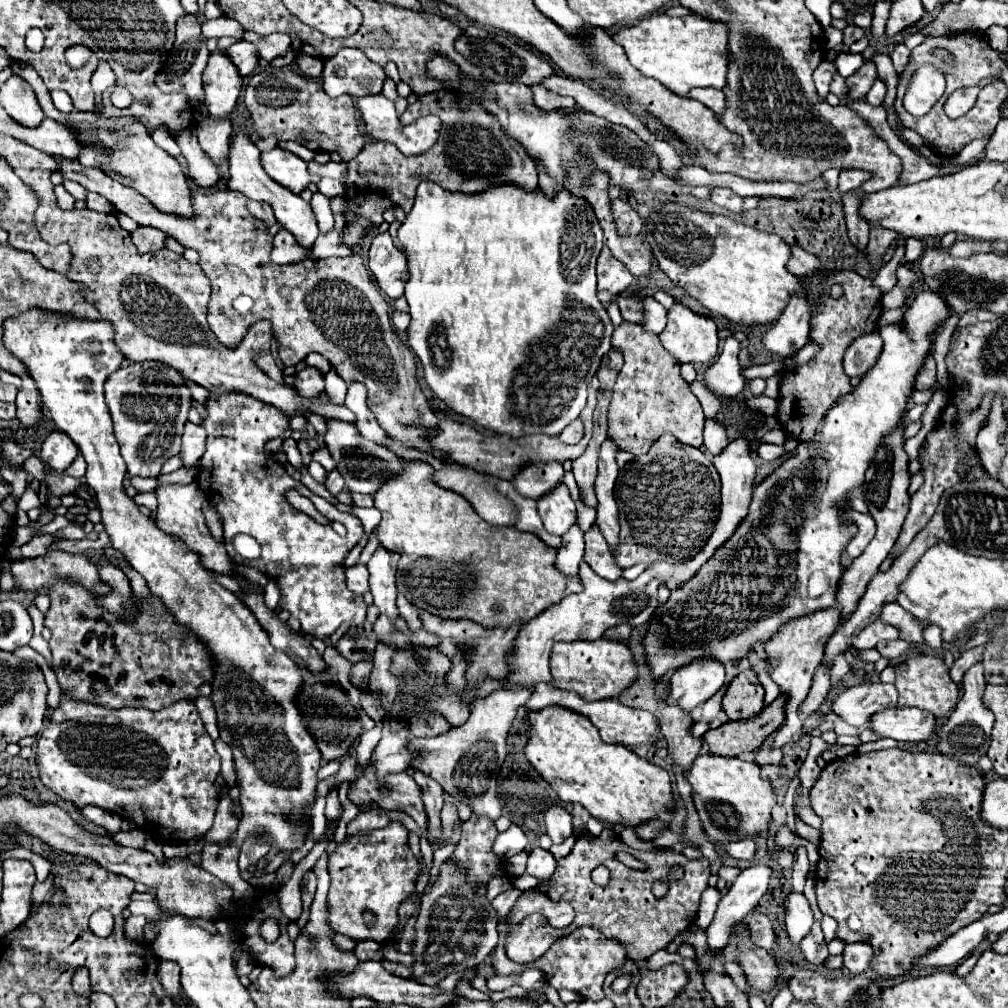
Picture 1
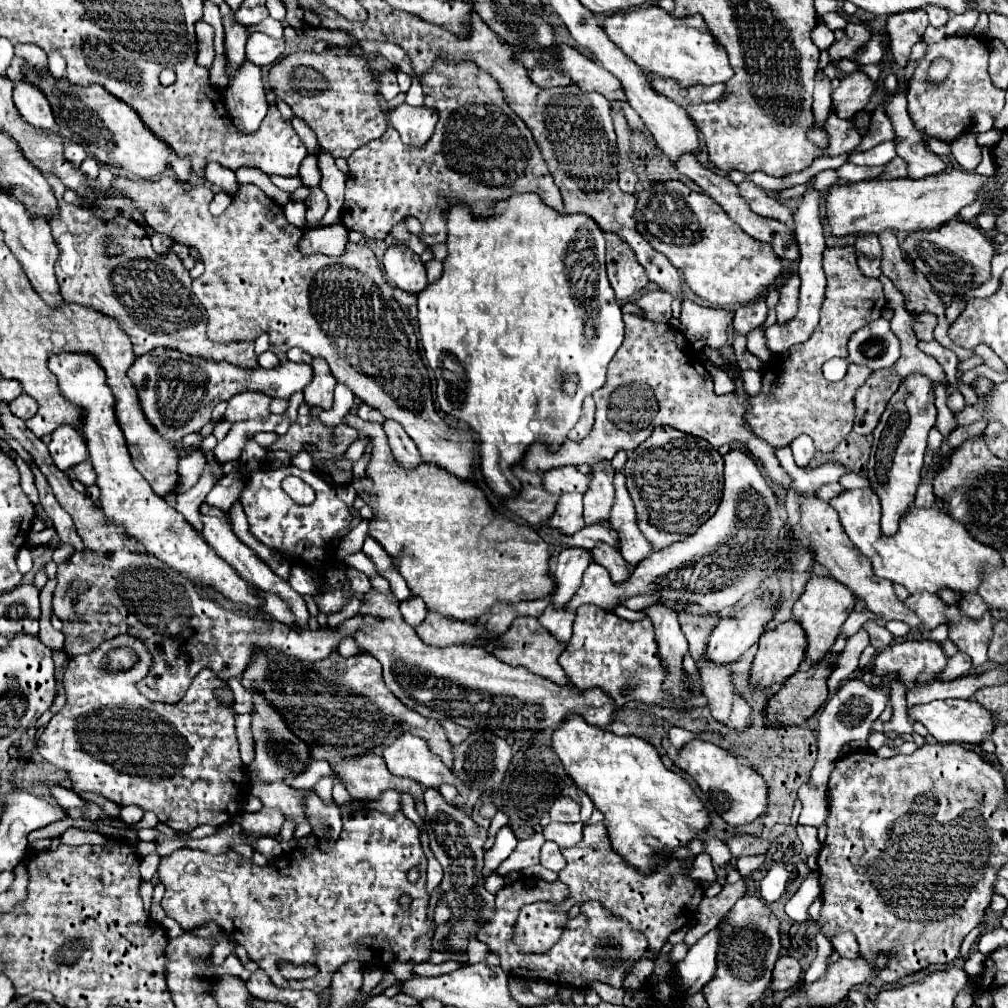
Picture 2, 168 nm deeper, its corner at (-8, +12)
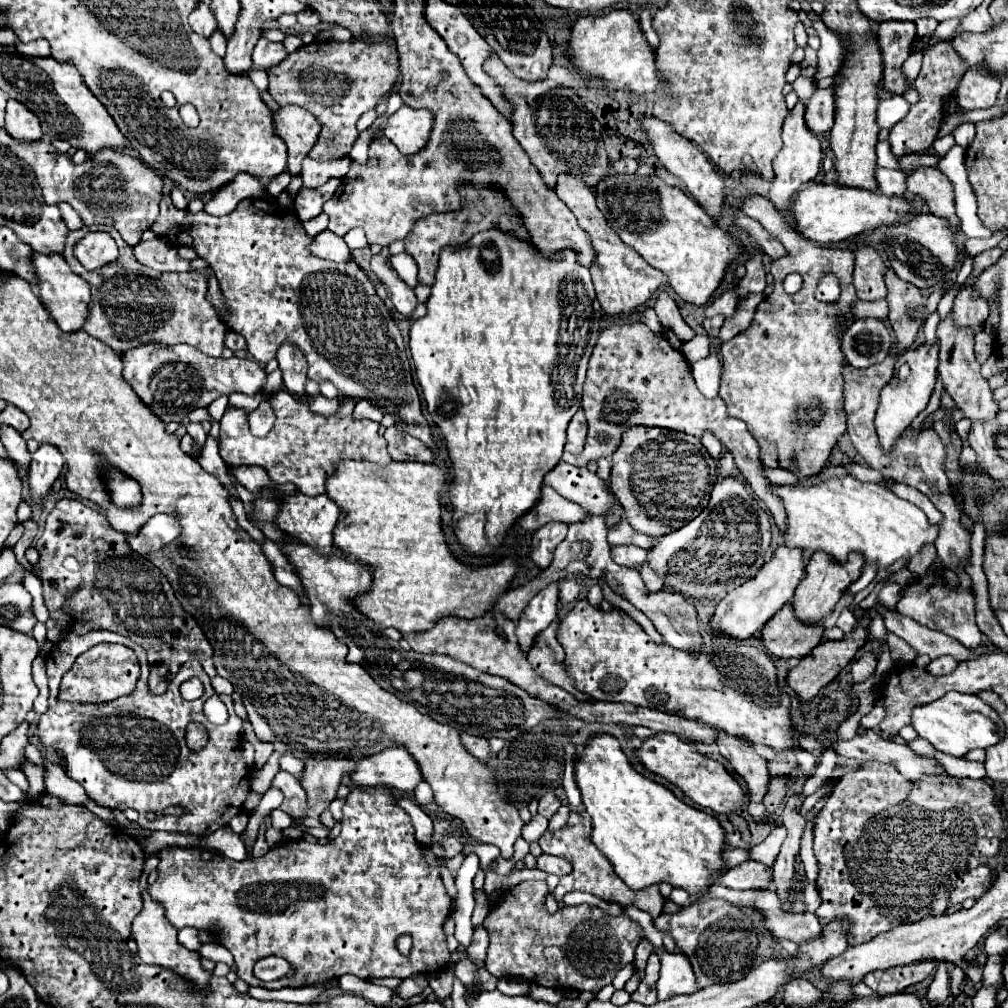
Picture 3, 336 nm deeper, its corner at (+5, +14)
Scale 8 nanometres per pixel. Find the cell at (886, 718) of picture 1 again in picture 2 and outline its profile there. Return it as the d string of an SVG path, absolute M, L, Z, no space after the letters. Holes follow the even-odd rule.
M934 700L922 706L914 706L908 710L908 716L912 720L922 722L928 732L942 744L982 744L988 734L994 732L994 720L992 712L986 710L976 700Z

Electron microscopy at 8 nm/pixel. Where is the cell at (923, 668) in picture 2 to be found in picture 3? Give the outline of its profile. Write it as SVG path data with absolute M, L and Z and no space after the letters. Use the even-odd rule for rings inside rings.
M865 652L861 658L857 658L857 660L853 662L853 668L851 668L853 682L859 684L861 680L871 678L873 672L875 672L877 660L879 660L879 652Z

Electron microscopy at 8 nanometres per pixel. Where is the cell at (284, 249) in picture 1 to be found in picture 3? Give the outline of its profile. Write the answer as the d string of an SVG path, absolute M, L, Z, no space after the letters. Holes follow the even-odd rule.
M323 230L321 234L313 236L309 250L313 256L319 256L325 260L333 260L333 262L349 260L349 248L345 240L337 238L337 234L333 234L331 230Z

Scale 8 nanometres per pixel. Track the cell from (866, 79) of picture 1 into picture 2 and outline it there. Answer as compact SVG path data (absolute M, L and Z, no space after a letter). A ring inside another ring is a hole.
M854 72L832 92L832 112L842 120L854 118L866 106L872 92L874 82L864 72Z

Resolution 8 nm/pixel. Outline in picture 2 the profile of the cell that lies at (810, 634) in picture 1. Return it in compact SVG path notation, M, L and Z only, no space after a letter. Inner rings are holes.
M812 576L808 580L804 594L796 600L794 610L792 610L794 618L802 624L808 638L806 662L816 664L818 660L824 658L824 654L830 650L836 636L840 634L840 626L844 624L848 614L854 610L854 606L856 606L856 596L850 592L850 588L846 588L832 576Z

